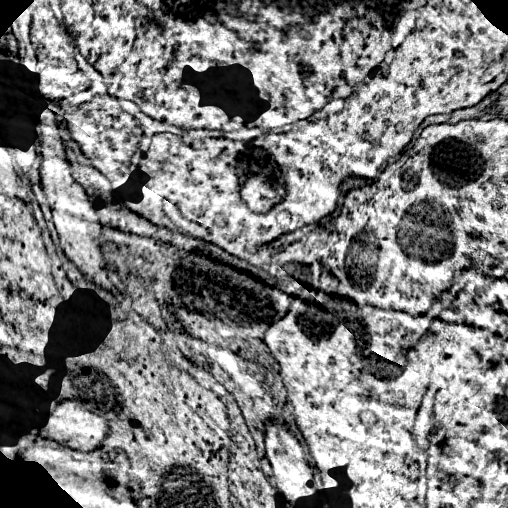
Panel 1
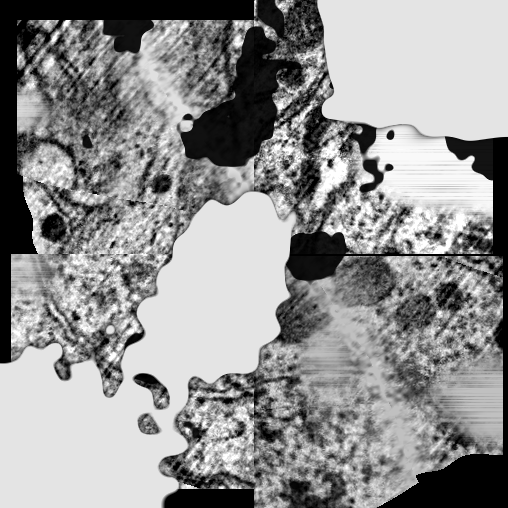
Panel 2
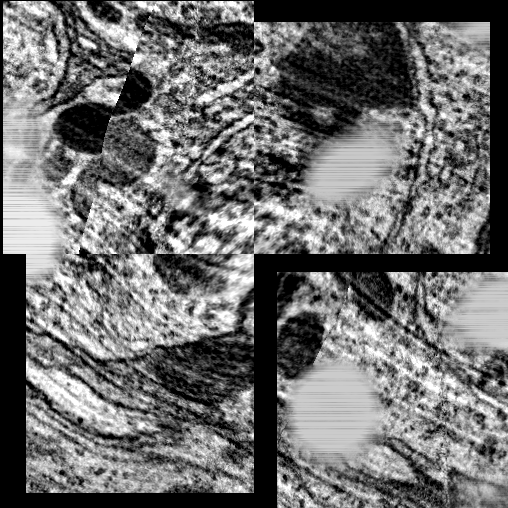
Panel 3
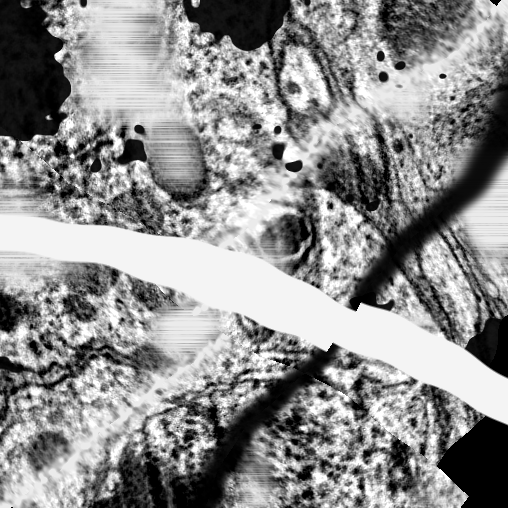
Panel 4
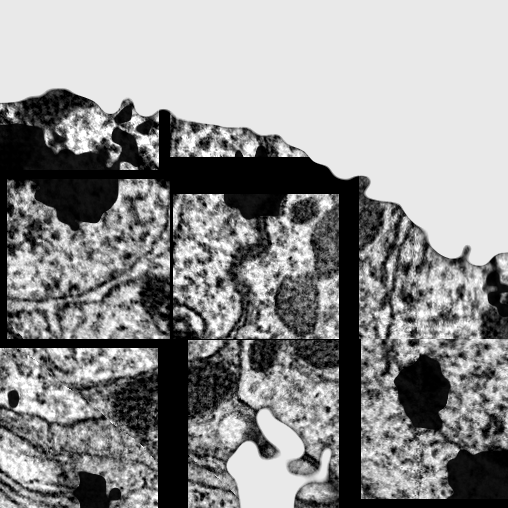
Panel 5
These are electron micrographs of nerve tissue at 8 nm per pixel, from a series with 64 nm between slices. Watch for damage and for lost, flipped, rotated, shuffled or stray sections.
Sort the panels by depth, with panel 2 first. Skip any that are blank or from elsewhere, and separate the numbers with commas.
2, 4, 5, 1, 3

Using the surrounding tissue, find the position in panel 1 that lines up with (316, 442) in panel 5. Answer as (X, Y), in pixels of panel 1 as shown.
(323, 435)

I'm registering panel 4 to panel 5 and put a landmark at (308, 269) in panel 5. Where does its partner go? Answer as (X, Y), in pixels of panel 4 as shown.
(132, 286)

